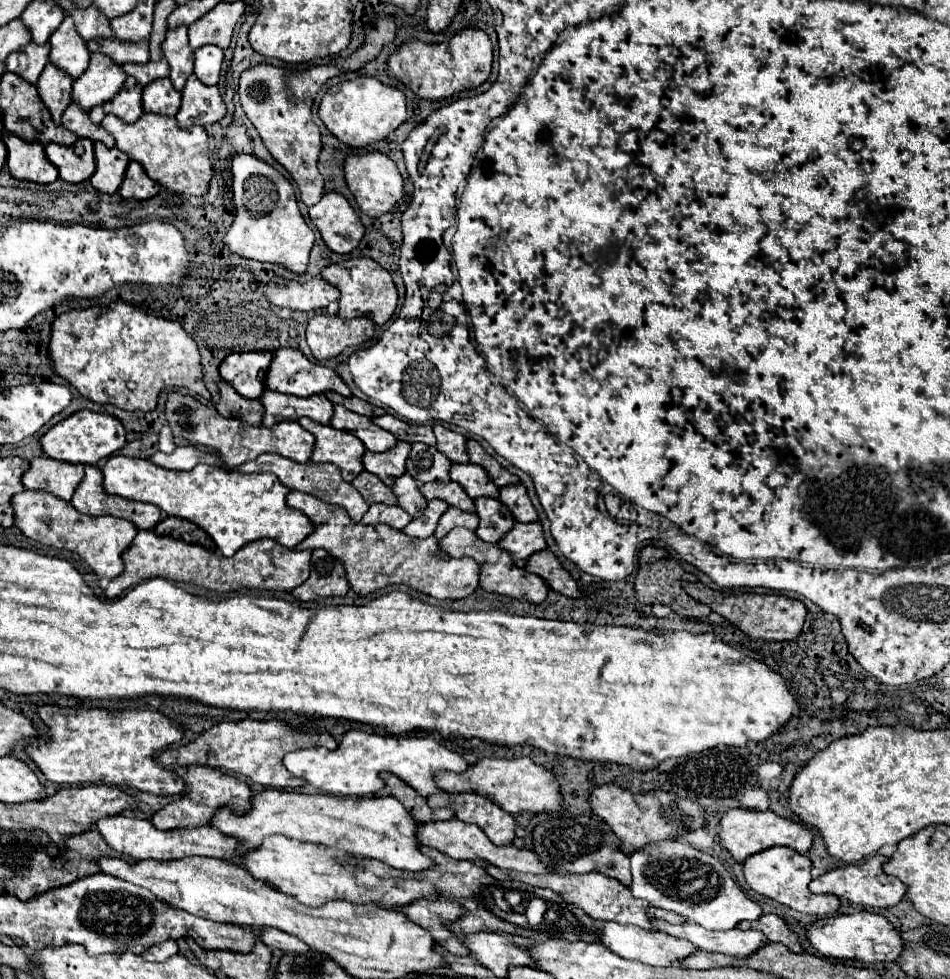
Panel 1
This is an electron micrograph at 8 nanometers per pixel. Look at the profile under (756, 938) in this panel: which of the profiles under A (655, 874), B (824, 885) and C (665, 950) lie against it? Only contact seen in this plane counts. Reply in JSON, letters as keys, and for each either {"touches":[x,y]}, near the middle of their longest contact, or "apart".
{"A":{"touches":[709,928]},"B":"apart","C":{"touches":[676,937]}}

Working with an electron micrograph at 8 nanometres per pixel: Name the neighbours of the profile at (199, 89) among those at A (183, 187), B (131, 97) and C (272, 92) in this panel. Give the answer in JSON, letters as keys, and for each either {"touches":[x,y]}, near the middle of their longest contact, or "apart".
{"A":{"touches":[187,127]},"B":"apart","C":"apart"}

